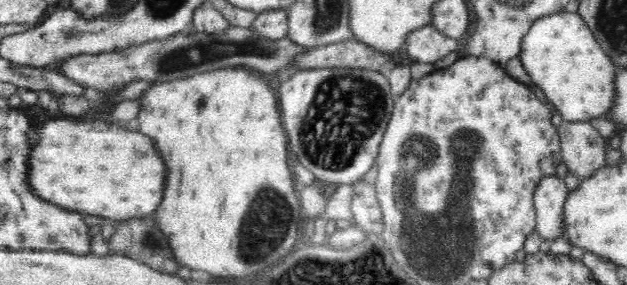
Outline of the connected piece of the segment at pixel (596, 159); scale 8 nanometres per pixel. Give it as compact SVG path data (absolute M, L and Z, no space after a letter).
M588 121L571 122L569 129L566 124L563 122L558 129L562 160L568 172L582 180L607 164L605 137Z

